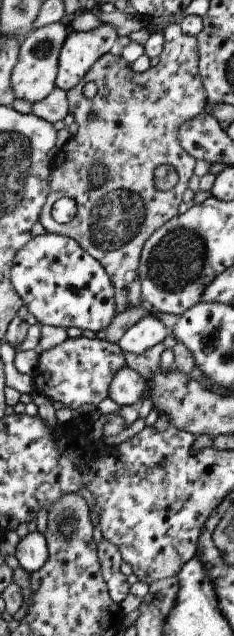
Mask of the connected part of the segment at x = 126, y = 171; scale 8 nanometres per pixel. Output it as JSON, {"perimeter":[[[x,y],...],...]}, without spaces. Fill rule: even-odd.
{"perimeter":[[[166,19],[151,20],[151,23],[154,24],[154,30],[163,36],[163,47],[156,66],[148,67],[141,73],[134,72],[128,62],[108,52],[102,54],[90,66],[74,88],[65,91],[67,112],[72,114],[73,121],[77,124],[77,132],[69,136],[50,160],[47,181],[49,191],[37,220],[46,233],[66,236],[77,242],[86,254],[92,256],[104,268],[114,289],[114,316],[122,314],[126,308],[140,306],[138,263],[143,244],[149,234],[178,214],[182,192],[186,190],[188,178],[193,174],[195,160],[180,148],[176,140],[176,130],[182,122],[186,122],[186,118],[198,116],[207,105],[206,93],[198,74],[198,49],[195,37],[184,34],[179,24],[166,22]],[[86,82],[94,82],[97,85],[96,94],[90,99],[82,94]],[[100,162],[105,164],[104,180],[100,186],[88,188],[88,174]],[[162,164],[172,166],[178,176],[176,184],[165,192],[156,190],[152,181],[154,168]],[[60,198],[72,198],[76,203],[76,214],[66,224],[52,220],[52,204]]]}

